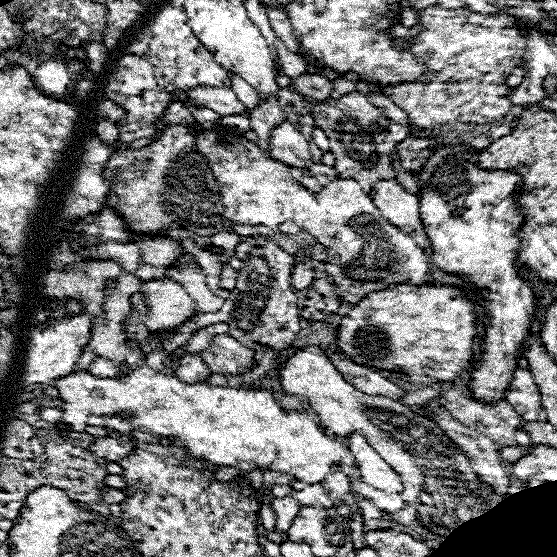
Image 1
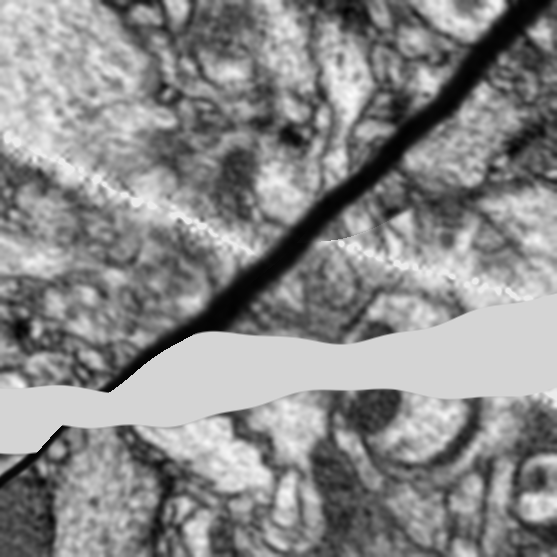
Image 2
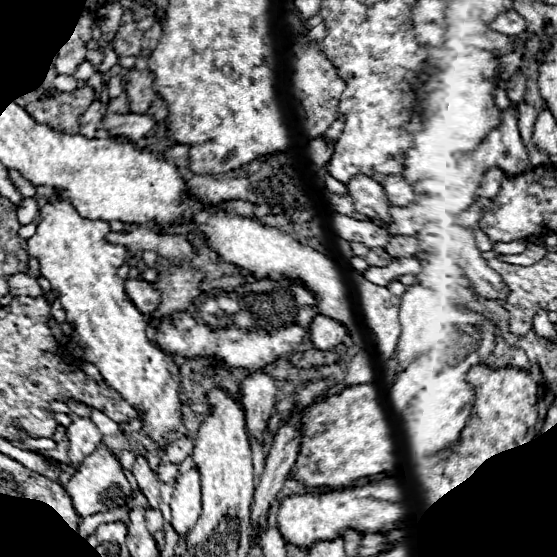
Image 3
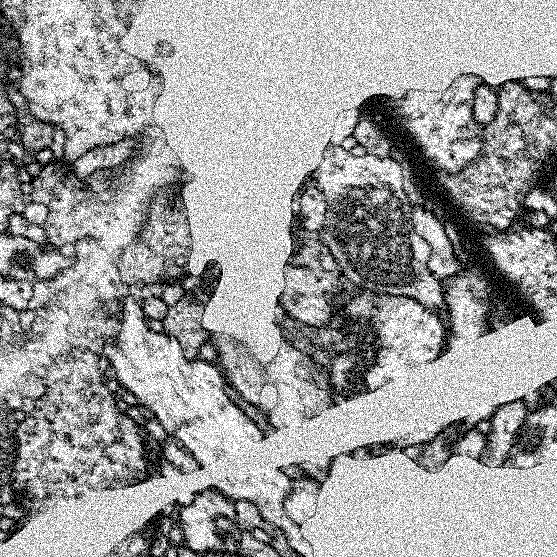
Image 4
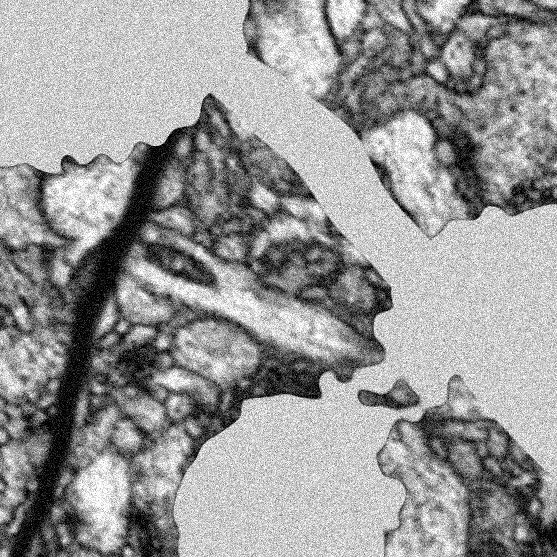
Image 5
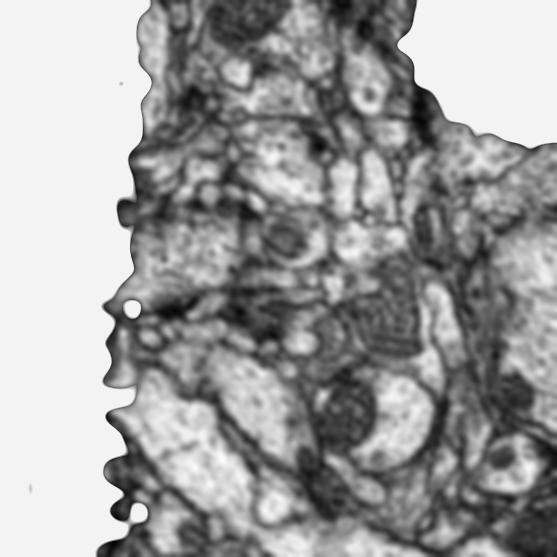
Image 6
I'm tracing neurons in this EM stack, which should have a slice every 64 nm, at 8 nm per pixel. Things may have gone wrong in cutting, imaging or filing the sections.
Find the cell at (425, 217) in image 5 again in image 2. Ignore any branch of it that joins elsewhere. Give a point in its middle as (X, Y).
(201, 442)

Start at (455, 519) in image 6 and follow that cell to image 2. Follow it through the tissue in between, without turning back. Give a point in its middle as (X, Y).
(467, 554)

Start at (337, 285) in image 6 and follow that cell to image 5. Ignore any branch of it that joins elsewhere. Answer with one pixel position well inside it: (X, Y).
(232, 247)

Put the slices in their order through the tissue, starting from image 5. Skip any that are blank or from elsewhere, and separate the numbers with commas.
5, 3, 1, 2, 4, 6

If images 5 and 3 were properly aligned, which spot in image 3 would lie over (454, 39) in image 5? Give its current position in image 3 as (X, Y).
(89, 445)

